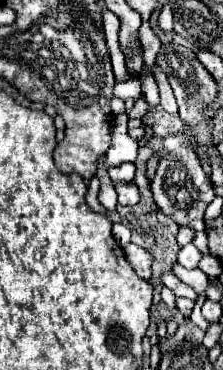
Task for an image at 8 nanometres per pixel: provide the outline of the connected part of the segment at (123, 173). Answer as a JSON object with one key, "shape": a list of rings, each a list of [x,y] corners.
{"shape":[[[126,162],[126,164],[120,164],[116,168],[110,168],[108,174],[112,178],[112,182],[132,182],[134,180],[134,164],[132,162]]]}

